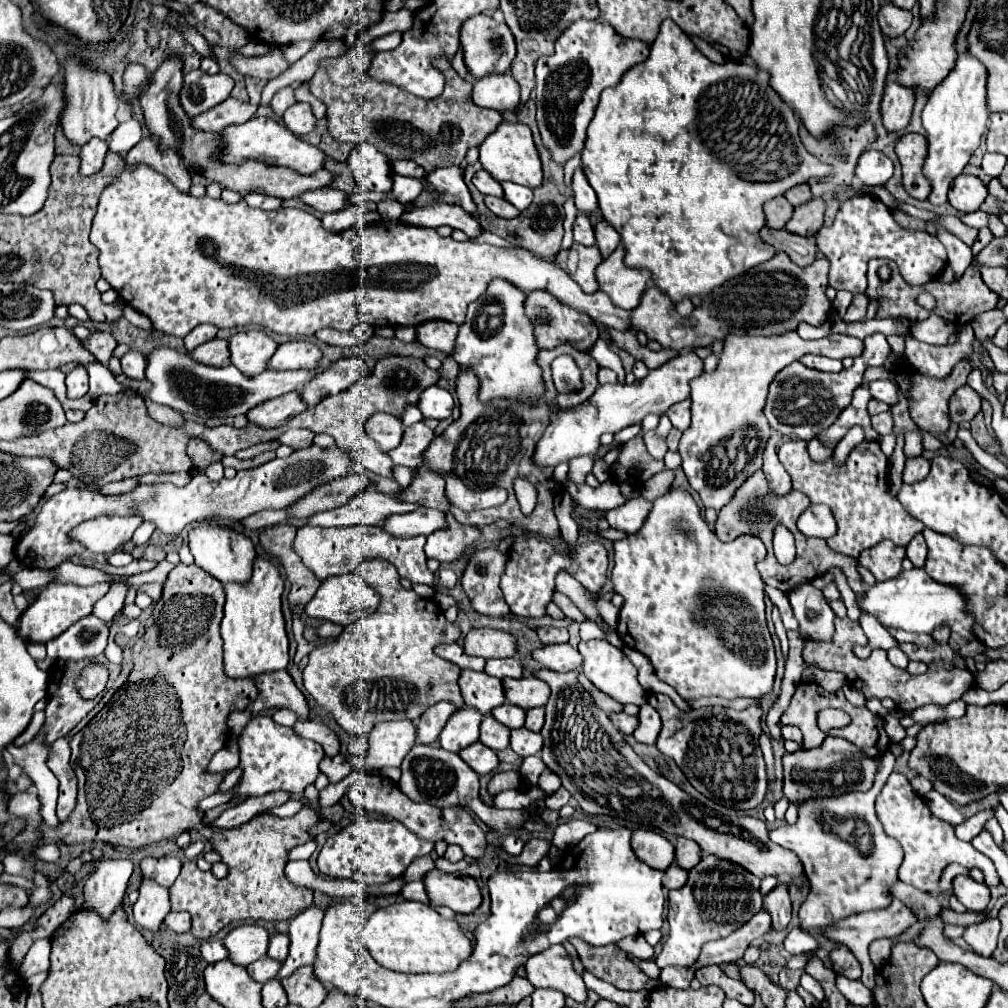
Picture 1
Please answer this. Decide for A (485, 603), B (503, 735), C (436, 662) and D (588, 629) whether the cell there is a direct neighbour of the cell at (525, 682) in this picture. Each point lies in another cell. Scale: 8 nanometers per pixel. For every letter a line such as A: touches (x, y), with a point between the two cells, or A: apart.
A: apart
B: apart
C: apart
D: apart

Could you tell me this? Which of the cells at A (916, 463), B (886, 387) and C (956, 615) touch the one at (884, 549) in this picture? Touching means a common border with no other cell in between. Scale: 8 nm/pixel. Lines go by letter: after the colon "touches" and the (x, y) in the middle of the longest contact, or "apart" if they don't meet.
A: apart
B: apart
C: touches (890, 578)

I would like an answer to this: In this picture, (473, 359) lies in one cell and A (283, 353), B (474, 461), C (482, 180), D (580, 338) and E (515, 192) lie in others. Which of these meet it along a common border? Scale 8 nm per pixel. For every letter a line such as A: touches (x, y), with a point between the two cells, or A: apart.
A: apart
B: touches (510, 397)
C: apart
D: touches (530, 322)
E: apart

